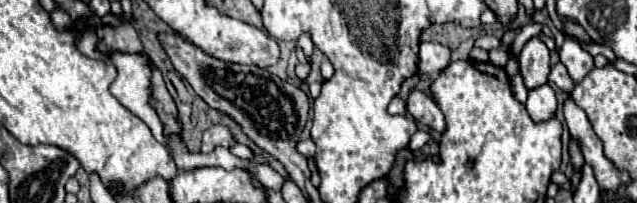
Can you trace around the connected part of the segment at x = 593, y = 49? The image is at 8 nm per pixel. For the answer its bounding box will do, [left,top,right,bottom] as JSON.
[581,44,617,62]

